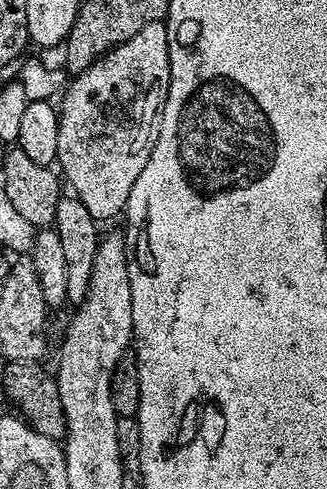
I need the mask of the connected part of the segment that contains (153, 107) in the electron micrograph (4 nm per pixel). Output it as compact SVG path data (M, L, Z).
M165 21L148 24L148 28L136 32L132 40L124 40L124 44L97 58L82 74L69 79L58 111L60 144L56 166L65 185L74 189L71 190L73 197L80 199L100 224L125 211L128 196L132 196L132 184L136 184L140 172L144 172L144 164L148 164L152 156L169 87L170 45Z

